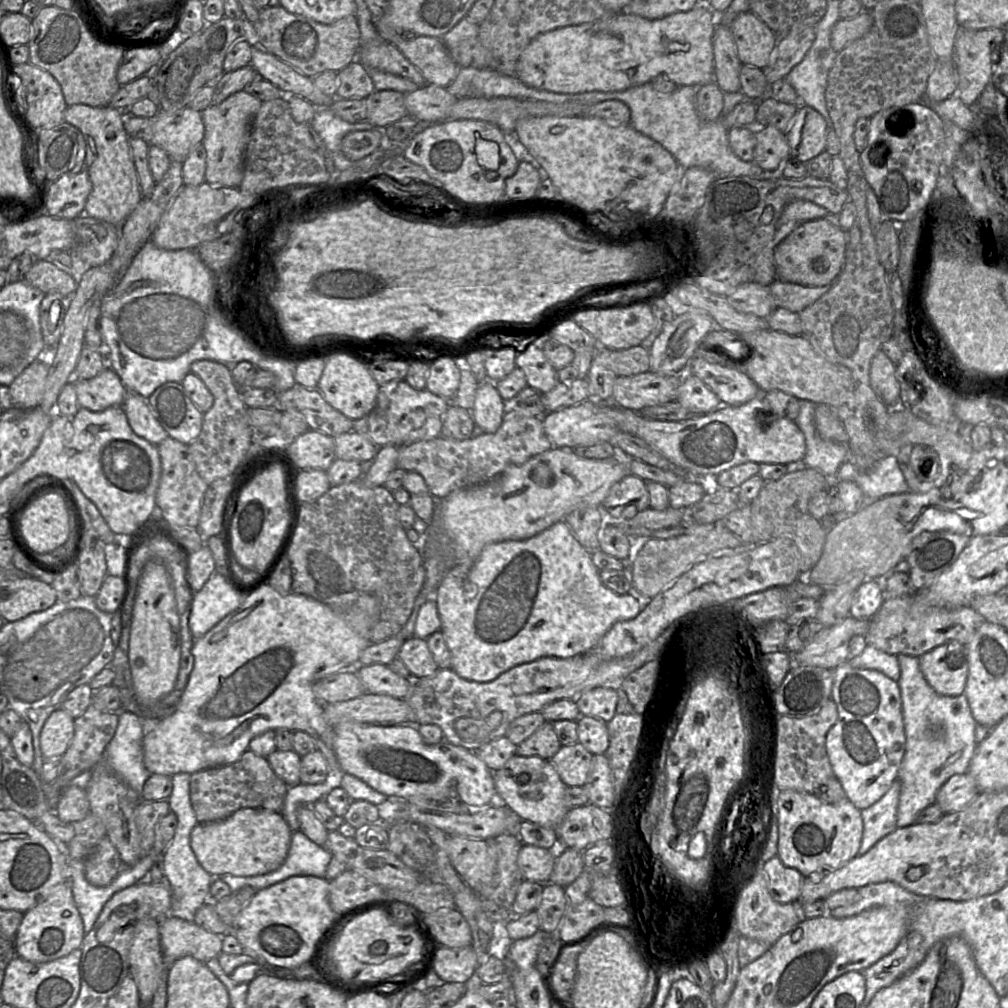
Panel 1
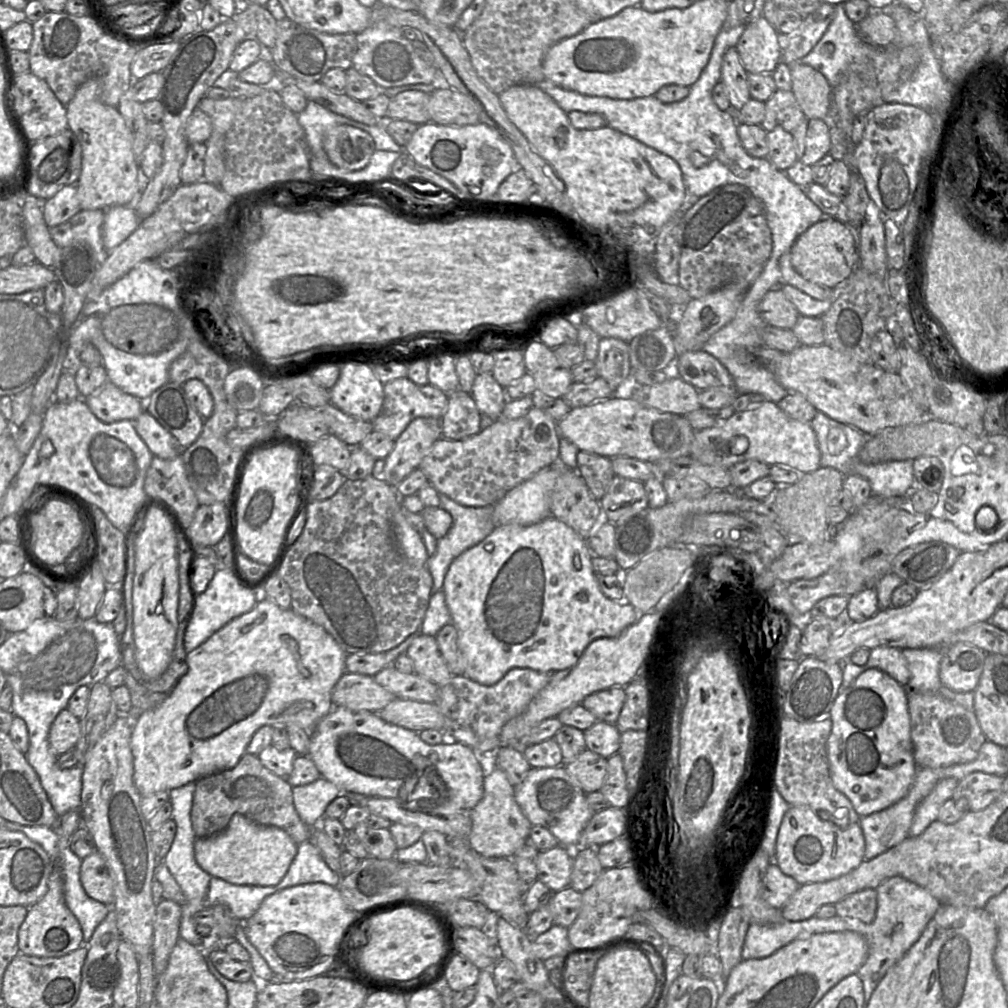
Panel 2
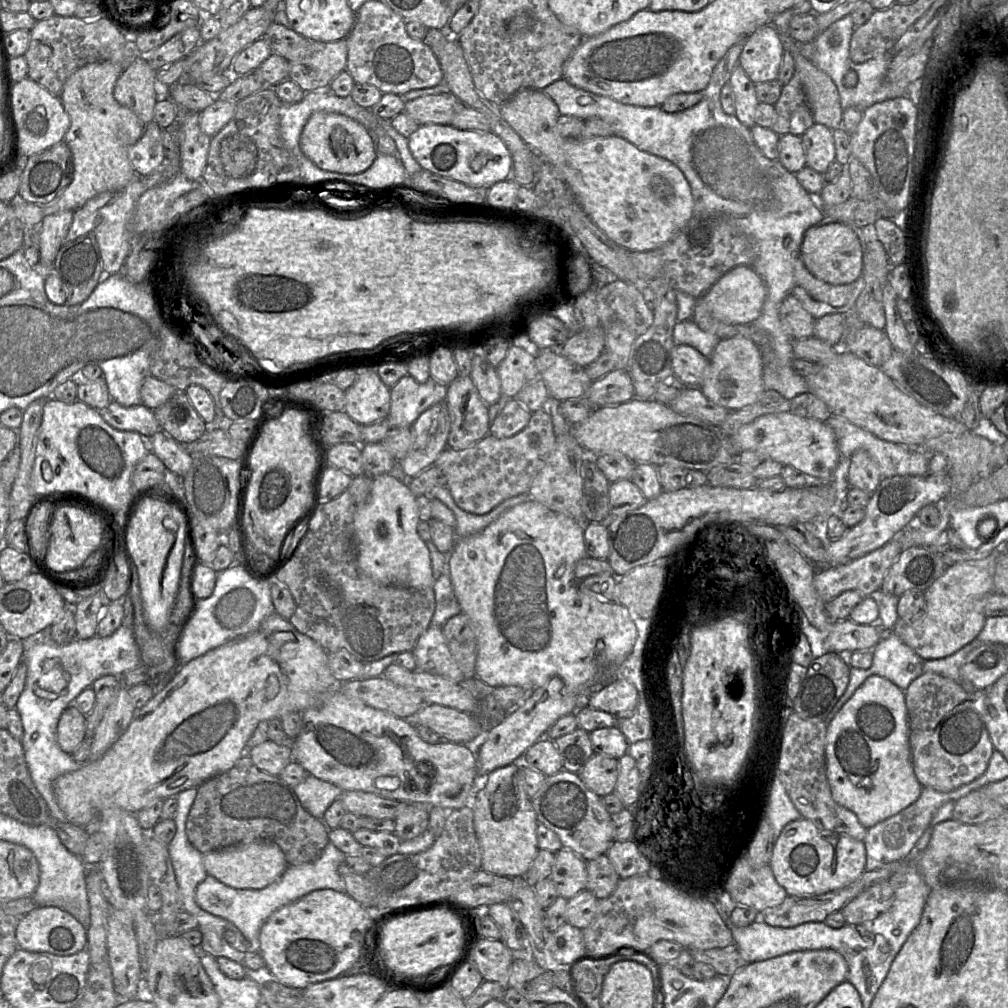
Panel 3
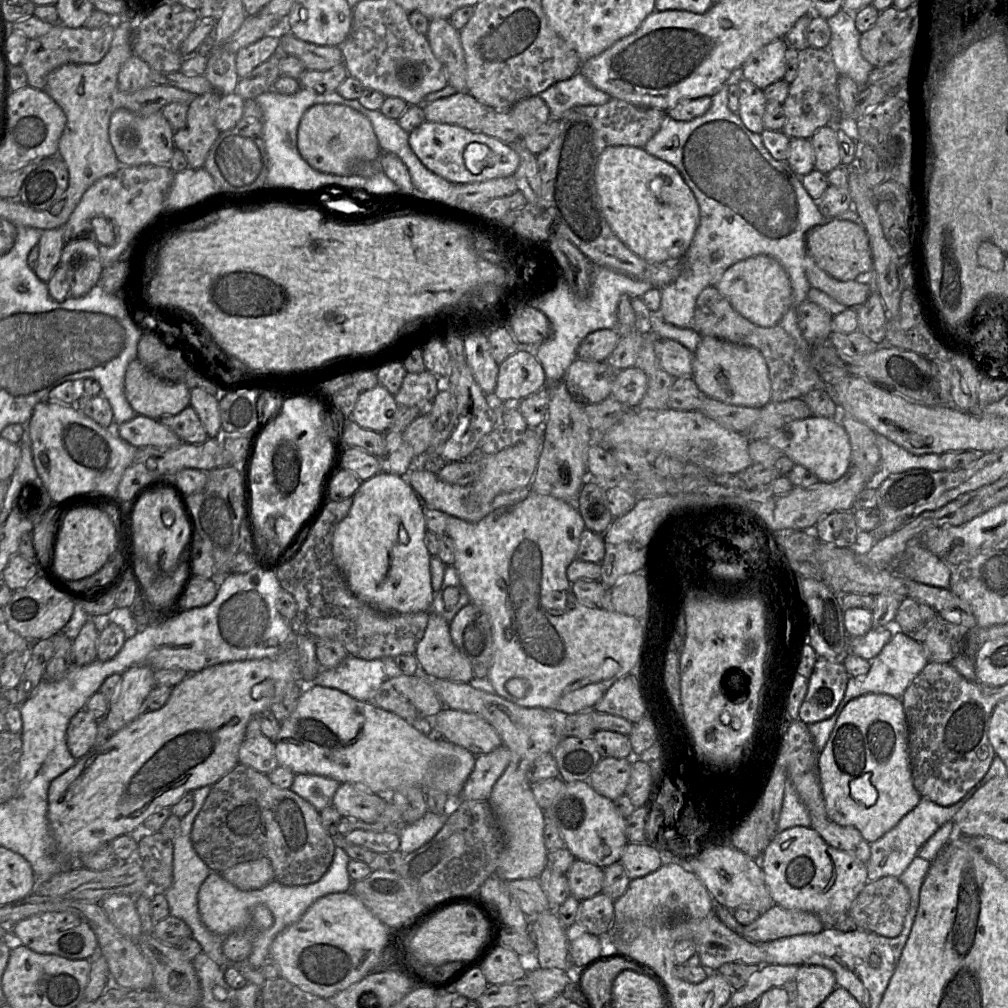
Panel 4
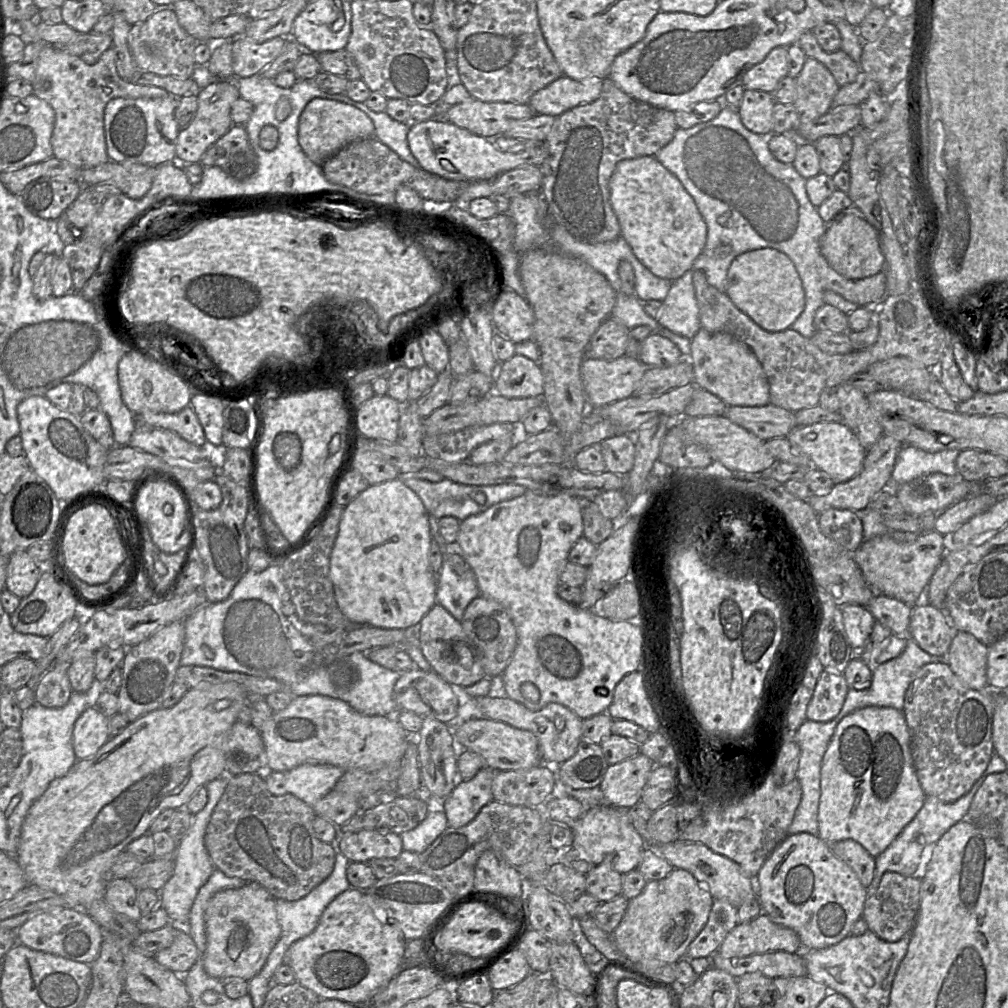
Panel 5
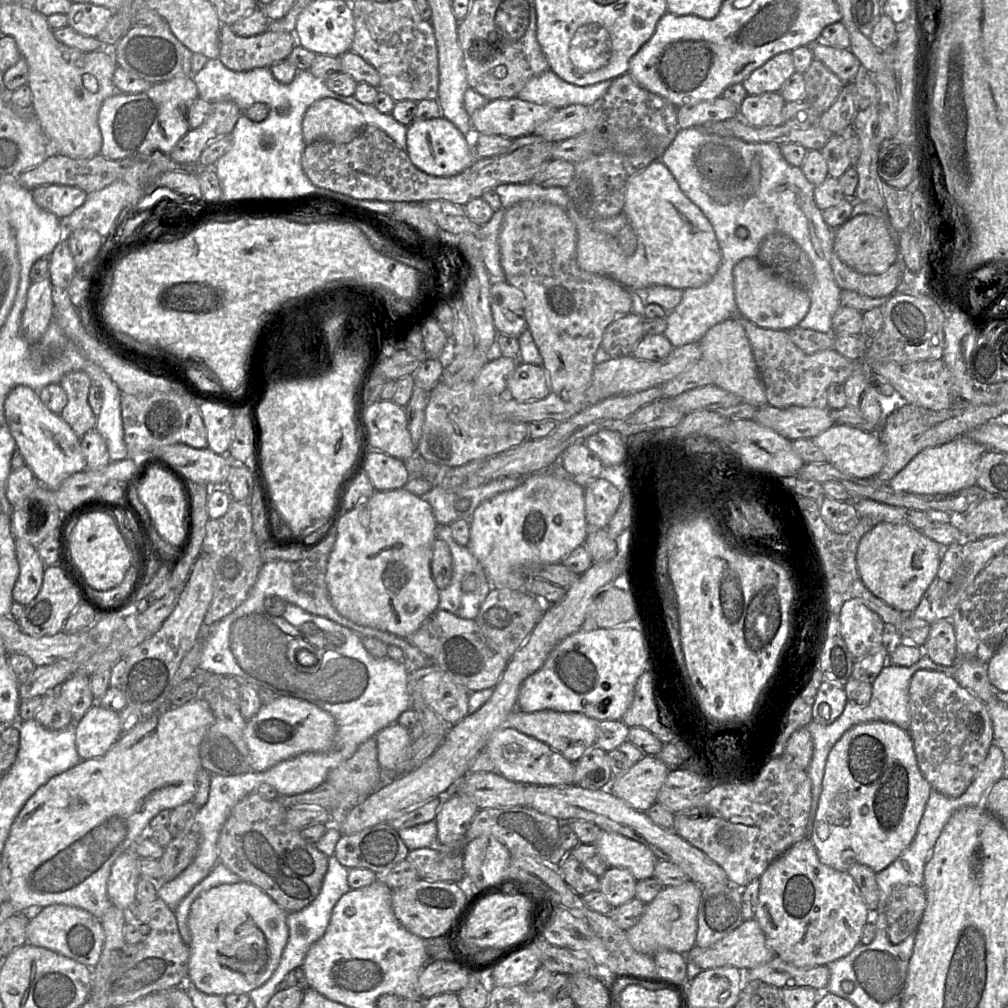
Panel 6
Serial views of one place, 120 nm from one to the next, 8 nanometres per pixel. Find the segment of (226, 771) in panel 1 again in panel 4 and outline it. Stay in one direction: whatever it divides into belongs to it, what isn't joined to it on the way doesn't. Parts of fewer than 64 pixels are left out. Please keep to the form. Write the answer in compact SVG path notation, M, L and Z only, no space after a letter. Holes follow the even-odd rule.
M239 763L211 790L196 816L191 840L211 871L219 873L248 861L270 860L274 880L285 886L303 886L319 881L329 869L336 839L324 829L320 812L307 800L274 785L268 774Z

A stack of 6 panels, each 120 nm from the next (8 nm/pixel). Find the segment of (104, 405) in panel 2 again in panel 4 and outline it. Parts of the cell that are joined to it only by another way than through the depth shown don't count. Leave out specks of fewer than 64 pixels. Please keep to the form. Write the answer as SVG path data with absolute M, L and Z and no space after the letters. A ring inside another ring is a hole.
M136 415L130 421L114 426L114 432L125 442L137 447L171 447L185 443L159 420Z

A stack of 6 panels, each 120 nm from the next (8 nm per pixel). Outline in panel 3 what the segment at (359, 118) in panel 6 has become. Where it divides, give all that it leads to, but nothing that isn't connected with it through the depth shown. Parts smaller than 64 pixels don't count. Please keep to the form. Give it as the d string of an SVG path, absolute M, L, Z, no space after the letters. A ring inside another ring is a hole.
M326 111L316 112L308 119L300 136L300 148L320 169L343 174L365 171L378 154L368 130L362 124L343 114Z

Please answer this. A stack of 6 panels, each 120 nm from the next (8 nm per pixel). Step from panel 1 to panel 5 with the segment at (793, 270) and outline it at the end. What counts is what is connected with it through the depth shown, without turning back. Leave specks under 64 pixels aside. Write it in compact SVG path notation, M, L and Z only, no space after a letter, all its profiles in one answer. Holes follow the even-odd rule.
M839 215L820 240L820 252L828 264L848 279L863 279L885 269L885 257L880 247L878 231L865 218Z

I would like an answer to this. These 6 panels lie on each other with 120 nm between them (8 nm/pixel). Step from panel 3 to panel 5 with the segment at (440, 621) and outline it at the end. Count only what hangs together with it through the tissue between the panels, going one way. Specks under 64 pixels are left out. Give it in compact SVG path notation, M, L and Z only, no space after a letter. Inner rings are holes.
M443 561L438 573L436 604L461 621L466 607L479 595L477 580L471 569L457 575L448 561Z

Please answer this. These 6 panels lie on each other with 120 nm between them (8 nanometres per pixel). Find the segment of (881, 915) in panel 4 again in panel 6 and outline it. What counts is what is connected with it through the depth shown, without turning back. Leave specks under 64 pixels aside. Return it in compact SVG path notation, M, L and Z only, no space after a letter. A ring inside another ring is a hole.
M896 885L884 908L886 932L892 944L899 944L915 934L926 907L923 886Z

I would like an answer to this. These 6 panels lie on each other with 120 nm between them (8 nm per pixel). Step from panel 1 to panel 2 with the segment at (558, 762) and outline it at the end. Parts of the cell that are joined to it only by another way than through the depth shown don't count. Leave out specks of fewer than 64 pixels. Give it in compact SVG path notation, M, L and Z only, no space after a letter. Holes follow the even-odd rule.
M585 749L573 761L565 762L561 766L564 766L567 772L577 780L578 785L585 793L600 791L607 776L607 758L589 749Z

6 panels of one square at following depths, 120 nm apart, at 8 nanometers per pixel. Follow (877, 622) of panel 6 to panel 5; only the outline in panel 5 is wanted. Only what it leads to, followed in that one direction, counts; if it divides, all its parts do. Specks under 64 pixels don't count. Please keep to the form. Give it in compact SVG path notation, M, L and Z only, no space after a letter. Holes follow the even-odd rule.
M849 604L842 609L842 620L849 644L856 655L865 645L875 618L864 606Z

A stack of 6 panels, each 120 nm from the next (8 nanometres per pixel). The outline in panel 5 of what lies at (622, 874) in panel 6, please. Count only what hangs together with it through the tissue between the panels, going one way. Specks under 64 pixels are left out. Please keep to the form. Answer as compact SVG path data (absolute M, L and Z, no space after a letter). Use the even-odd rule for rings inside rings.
M595 865L585 875L586 893L599 902L607 902L622 894L622 875L606 865Z

